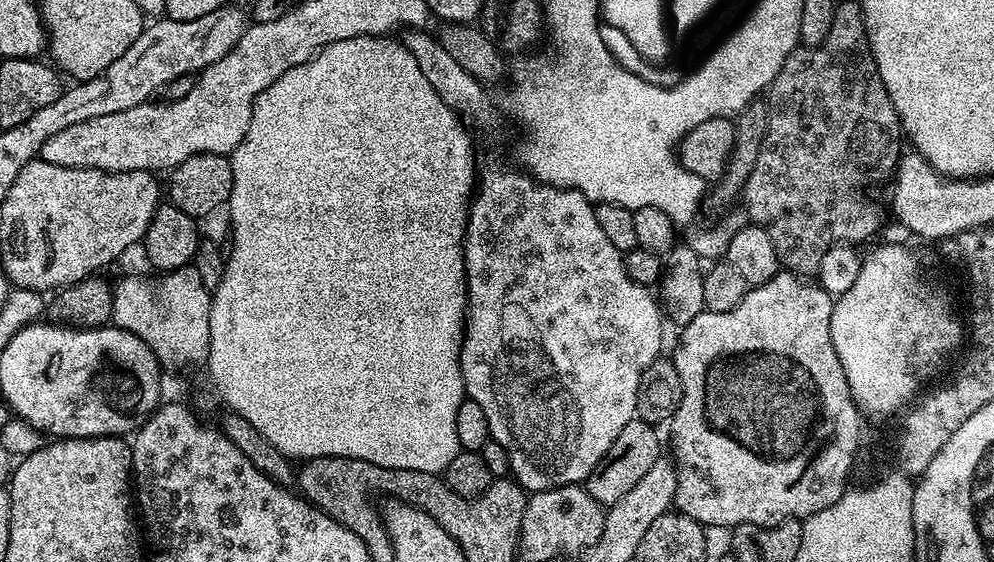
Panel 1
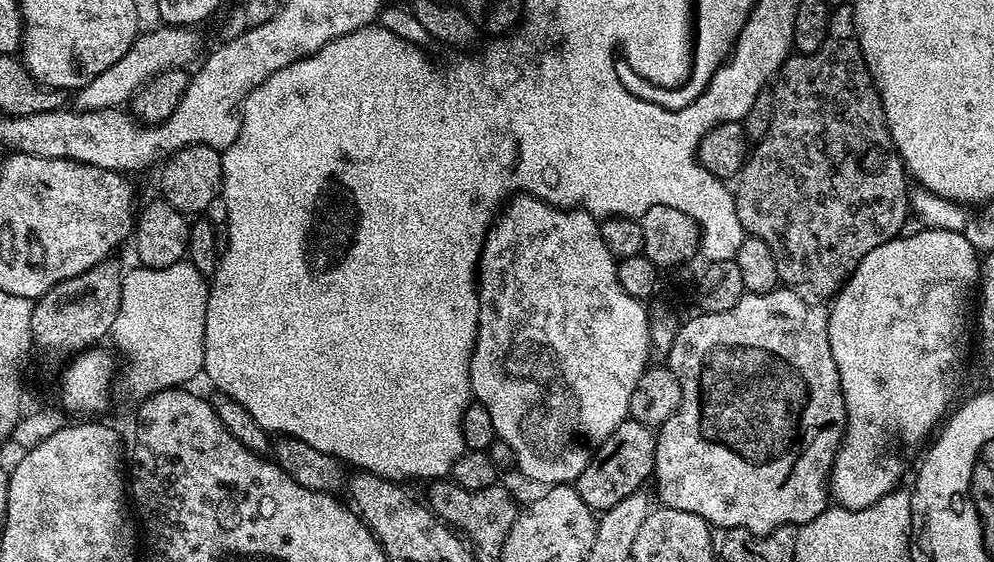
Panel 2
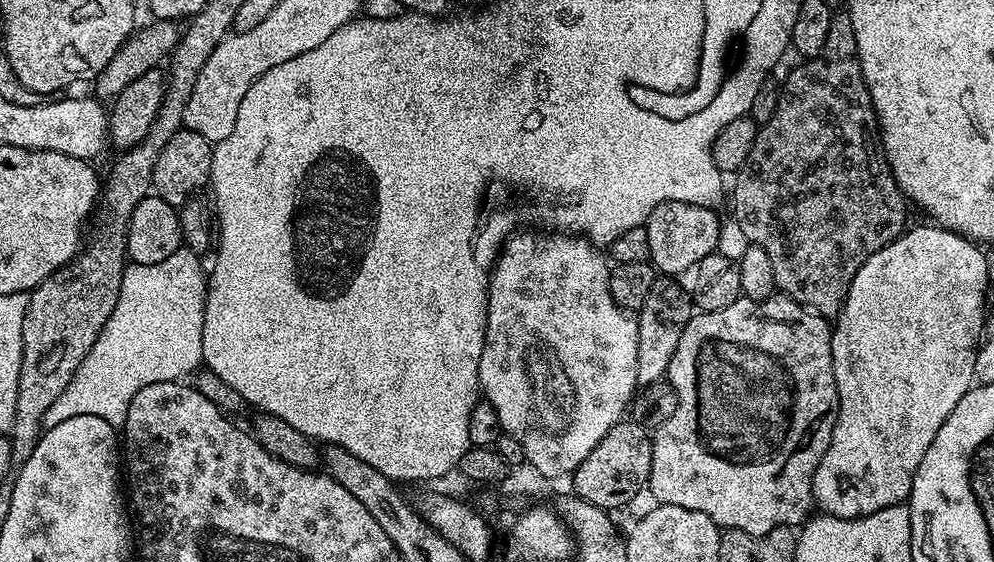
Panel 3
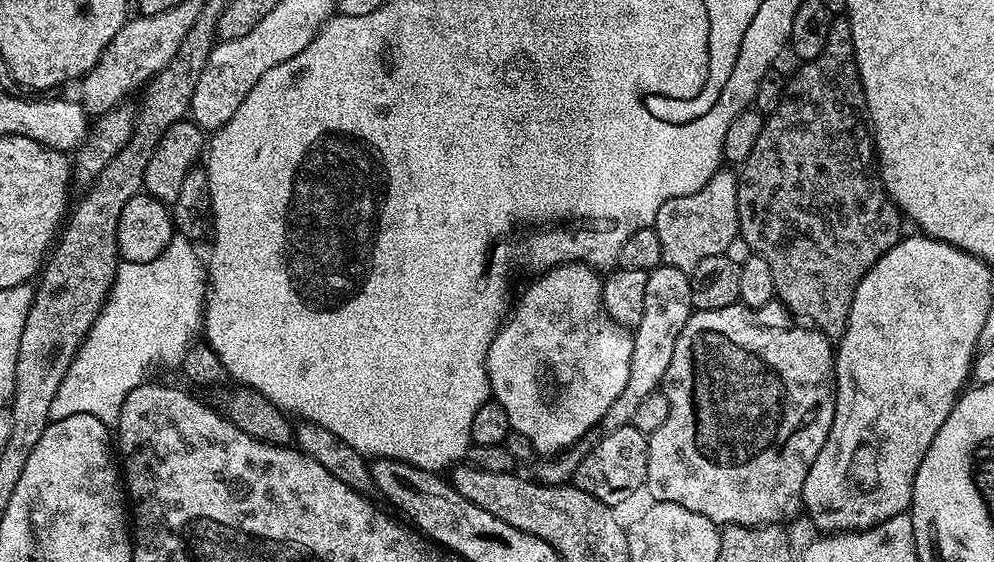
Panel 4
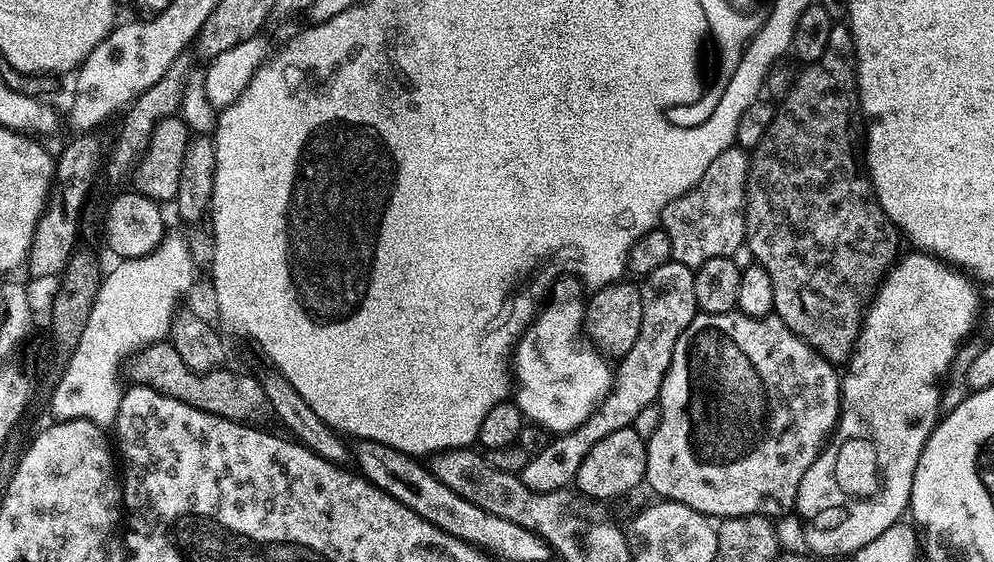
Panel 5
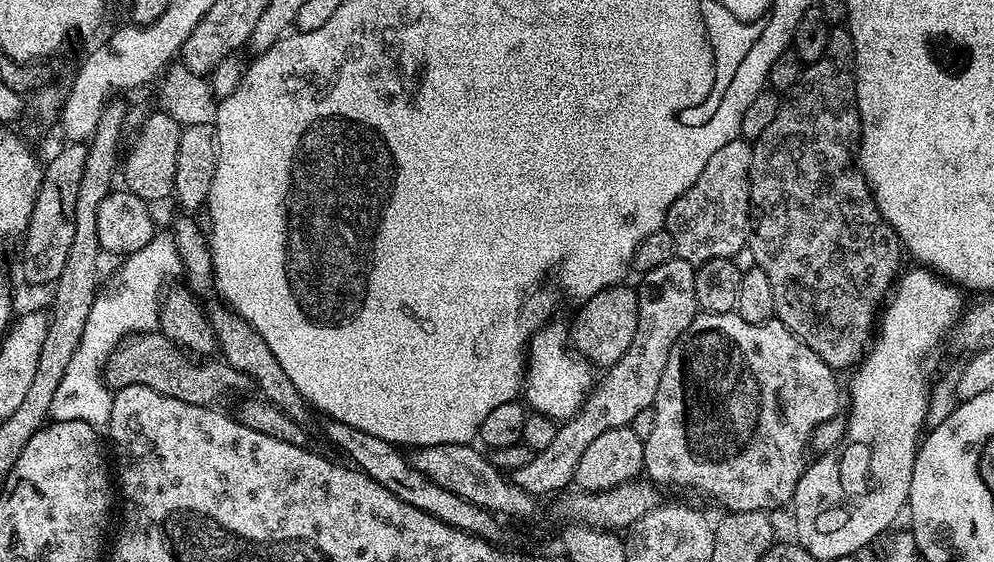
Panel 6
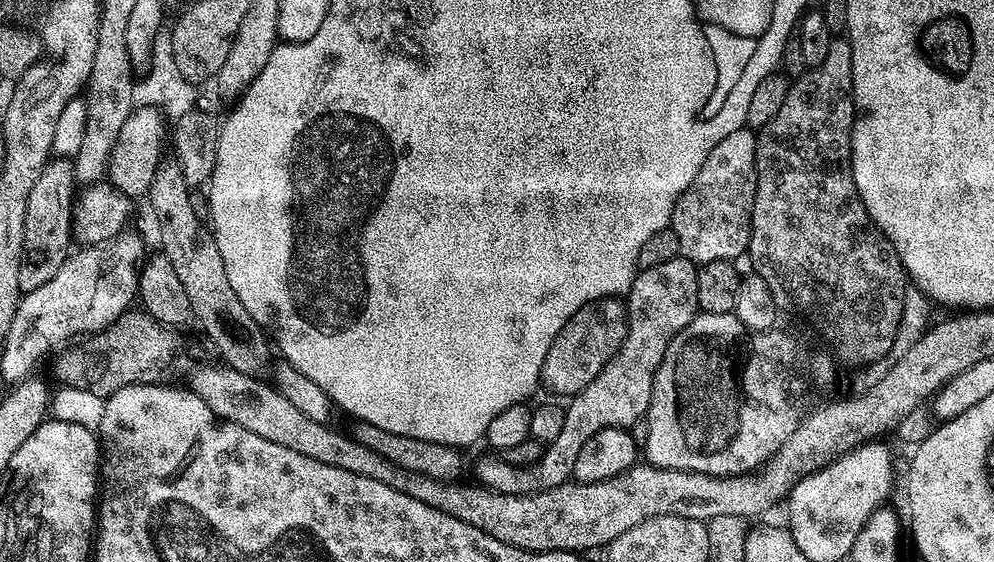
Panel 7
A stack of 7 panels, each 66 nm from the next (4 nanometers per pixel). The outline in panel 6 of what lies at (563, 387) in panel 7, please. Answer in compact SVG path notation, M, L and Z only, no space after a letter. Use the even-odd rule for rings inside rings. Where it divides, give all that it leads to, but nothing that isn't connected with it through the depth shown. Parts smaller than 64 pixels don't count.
M621 282L612 288L602 290L594 294L579 305L580 313L573 320L570 320L570 344L573 349L589 364L600 370L607 370L630 350L630 342L634 342L634 330L638 330L638 298L637 289L627 288L627 283Z

